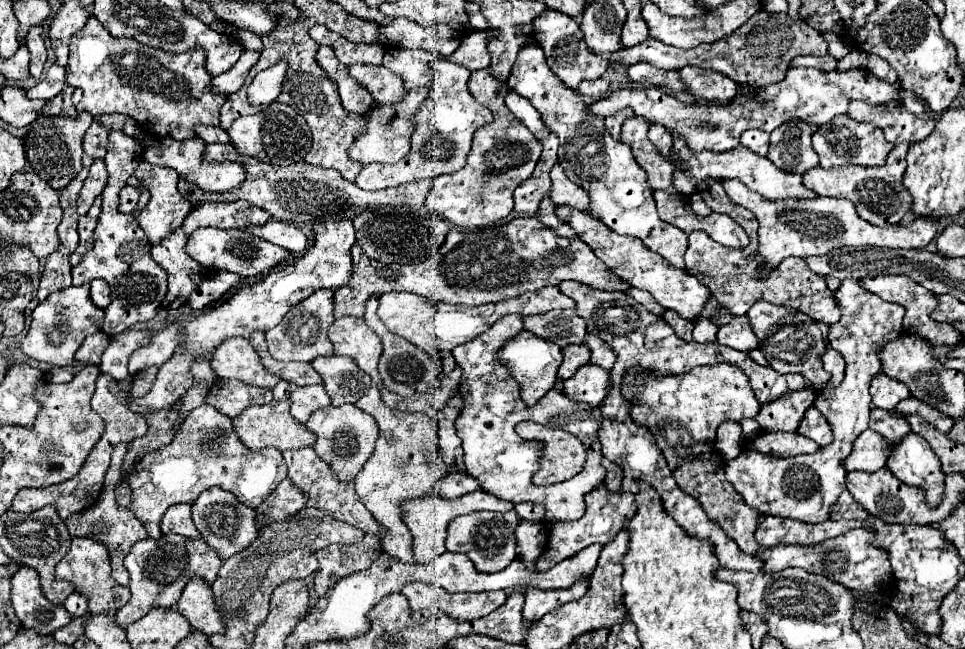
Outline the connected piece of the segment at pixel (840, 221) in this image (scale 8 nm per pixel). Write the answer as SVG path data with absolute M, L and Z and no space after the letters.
M736 179L722 181L724 191L728 193L730 201L750 209L756 219L760 221L760 257L764 259L762 269L772 271L778 269L780 261L786 257L812 257L812 255L826 255L832 249L842 247L894 247L894 249L924 249L938 233L938 219L932 217L916 217L908 225L888 225L878 227L864 221L852 201L848 199L830 199L818 197L816 201L764 201L758 193L752 193L744 183Z

